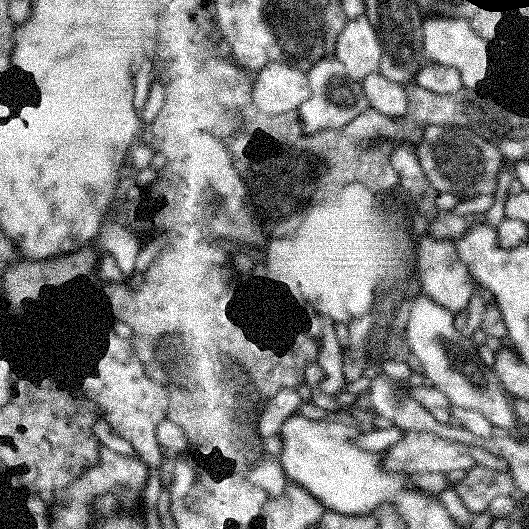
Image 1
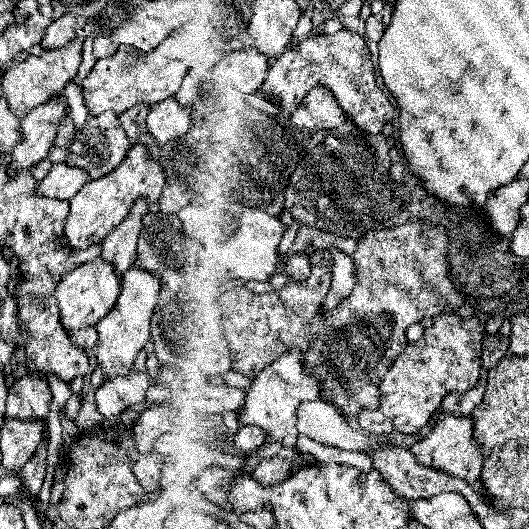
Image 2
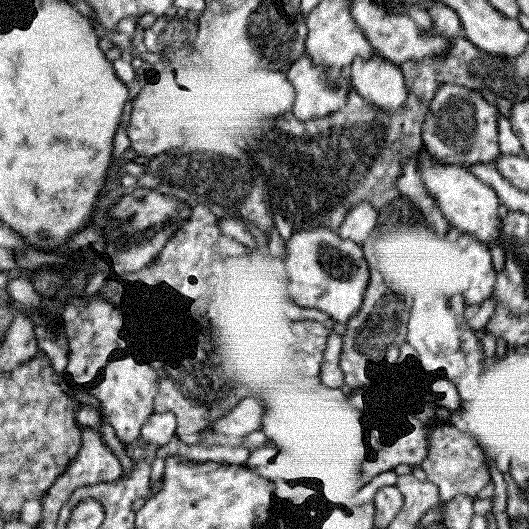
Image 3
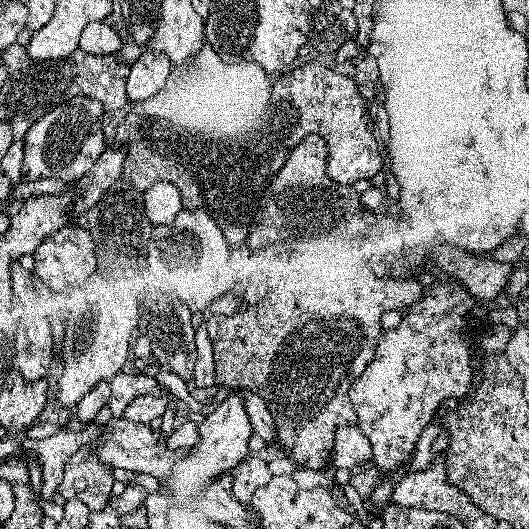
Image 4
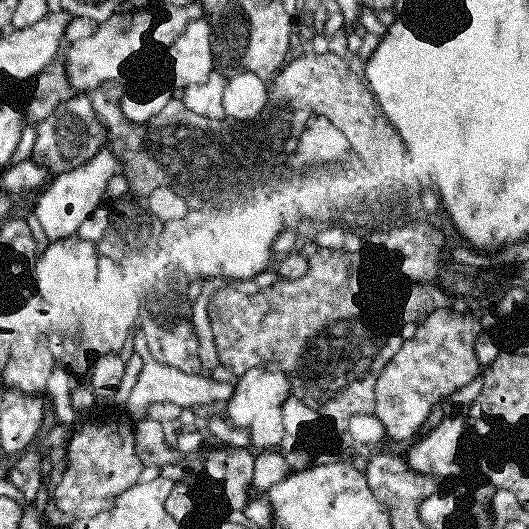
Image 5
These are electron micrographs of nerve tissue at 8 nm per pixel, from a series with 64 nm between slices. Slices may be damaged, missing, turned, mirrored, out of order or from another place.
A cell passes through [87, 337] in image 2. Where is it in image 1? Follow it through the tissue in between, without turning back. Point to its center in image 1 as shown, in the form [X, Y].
[466, 325]

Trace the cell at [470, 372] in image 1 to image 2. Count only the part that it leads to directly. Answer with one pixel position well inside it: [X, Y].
[123, 333]

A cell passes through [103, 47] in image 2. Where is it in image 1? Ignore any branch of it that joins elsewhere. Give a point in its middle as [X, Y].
[441, 78]

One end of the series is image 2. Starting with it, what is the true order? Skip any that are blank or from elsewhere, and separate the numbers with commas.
2, 5, 3, 4, 1

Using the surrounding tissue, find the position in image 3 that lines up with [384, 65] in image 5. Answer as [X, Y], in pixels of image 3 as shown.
[113, 81]

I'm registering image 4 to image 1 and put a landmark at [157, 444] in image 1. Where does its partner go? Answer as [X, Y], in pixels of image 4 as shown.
[368, 465]

